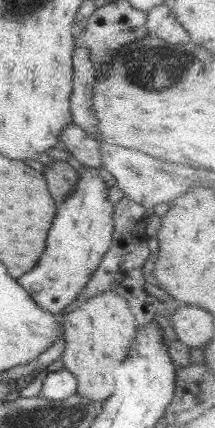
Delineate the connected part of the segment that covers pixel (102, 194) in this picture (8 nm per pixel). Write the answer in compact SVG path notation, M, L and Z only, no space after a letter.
M83 165L77 171L77 184L73 192L56 204L57 216L53 219L47 236L47 248L41 254L39 264L17 280L45 312L60 315L75 301L109 250L115 230L115 206L108 199L108 191L109 187L99 176L99 168Z

